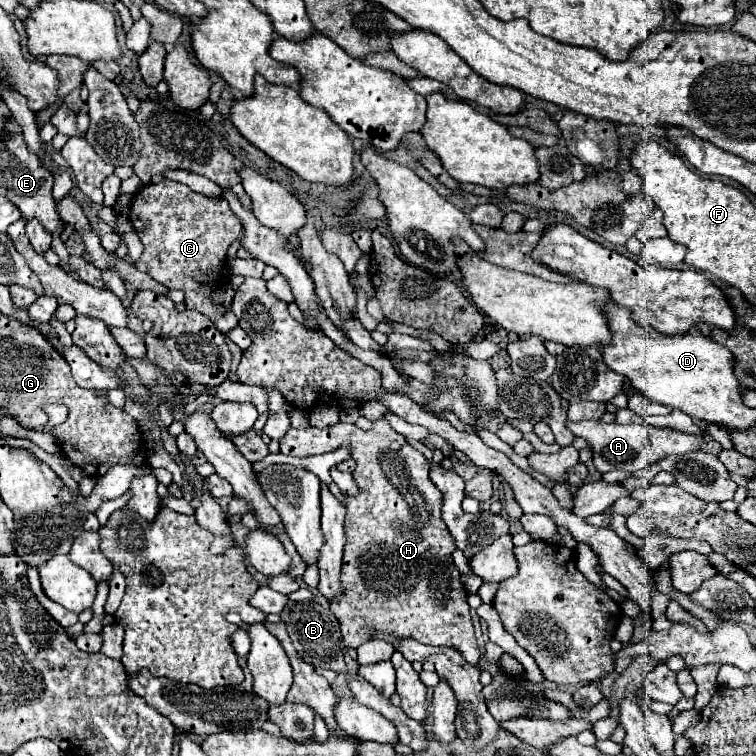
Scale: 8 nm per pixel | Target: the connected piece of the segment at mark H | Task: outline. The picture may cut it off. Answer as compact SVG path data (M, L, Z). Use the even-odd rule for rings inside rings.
M385 418L375 420L371 430L361 430L355 424L335 424L329 428L291 428L281 438L281 452L287 456L305 458L321 448L339 448L347 446L351 458L357 462L353 478L359 484L361 492L355 498L347 498L347 516L345 516L345 536L347 544L343 550L343 568L341 568L341 588L343 596L331 600L331 612L341 624L343 642L347 647L357 649L363 642L373 640L371 630L381 630L395 634L399 638L413 638L429 646L453 646L457 648L467 662L478 667L479 650L473 636L473 622L469 616L467 590L461 582L461 574L453 564L455 542L449 534L443 518L443 494L429 478L429 466L425 456L415 450L401 434L397 434Z

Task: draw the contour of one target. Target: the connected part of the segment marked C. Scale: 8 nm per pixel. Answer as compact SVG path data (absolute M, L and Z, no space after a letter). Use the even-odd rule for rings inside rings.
M173 180L141 186L133 196L129 220L143 242L143 254L135 268L149 274L167 288L185 292L185 306L211 318L223 334L229 334L237 320L231 312L219 314L219 308L209 300L209 294L225 286L221 268L227 262L227 248L239 238L241 224L231 212L225 198L207 198L193 192L189 186Z

